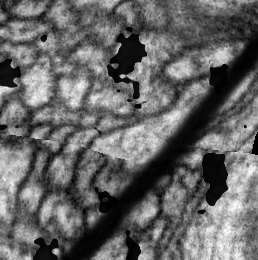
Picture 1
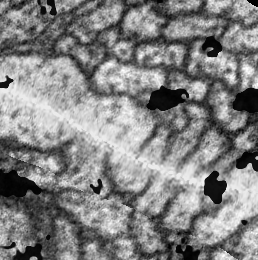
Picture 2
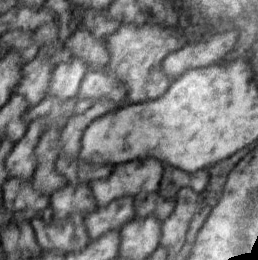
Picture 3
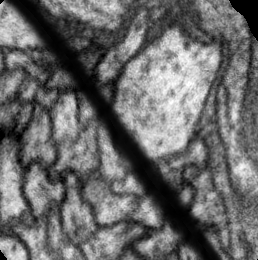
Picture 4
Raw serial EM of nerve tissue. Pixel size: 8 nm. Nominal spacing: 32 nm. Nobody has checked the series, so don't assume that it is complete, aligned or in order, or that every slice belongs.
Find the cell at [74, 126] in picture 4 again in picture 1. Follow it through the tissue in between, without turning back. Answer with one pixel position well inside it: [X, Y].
[74, 87]

